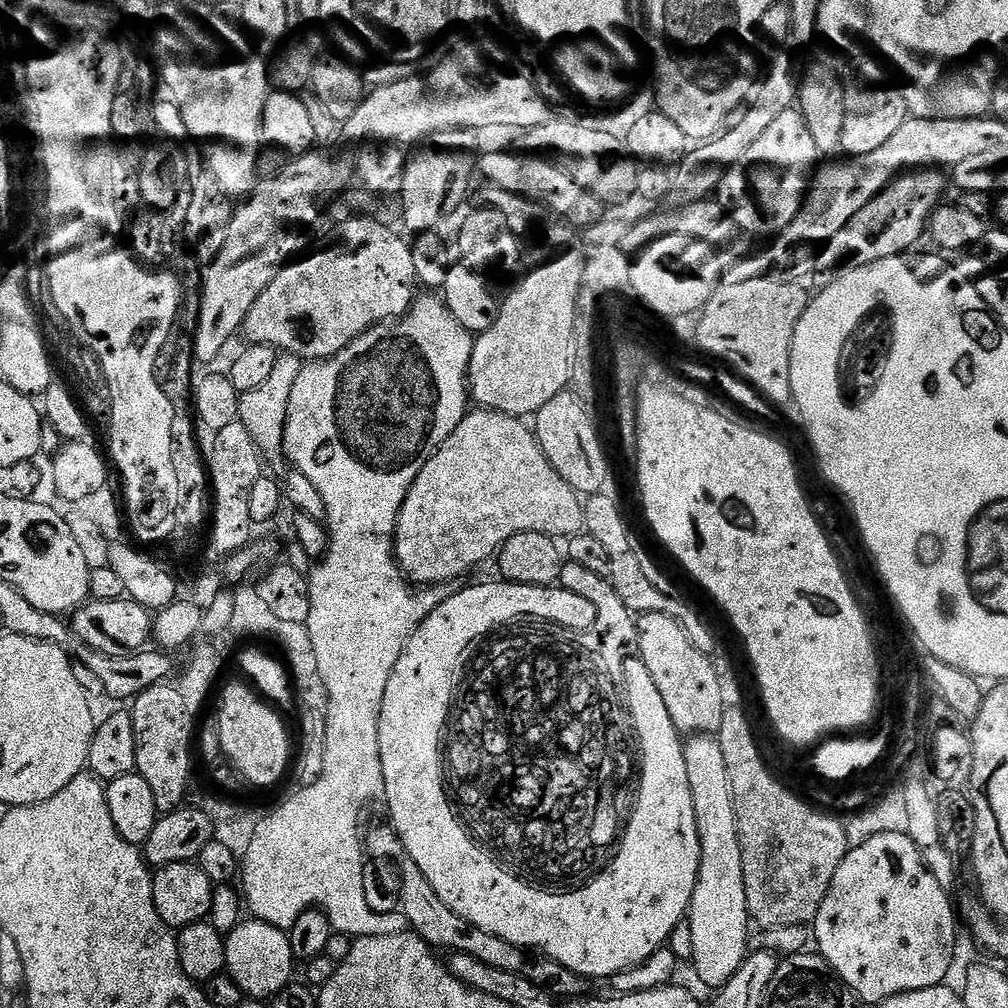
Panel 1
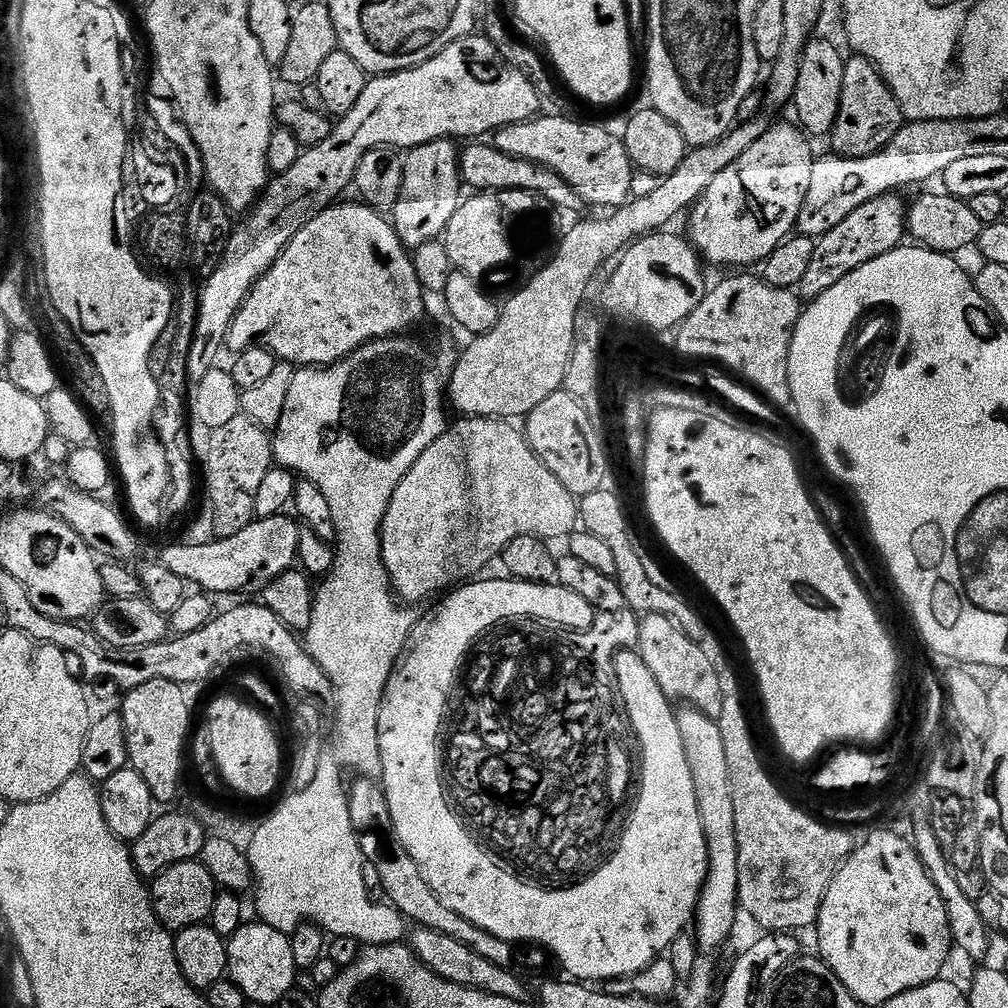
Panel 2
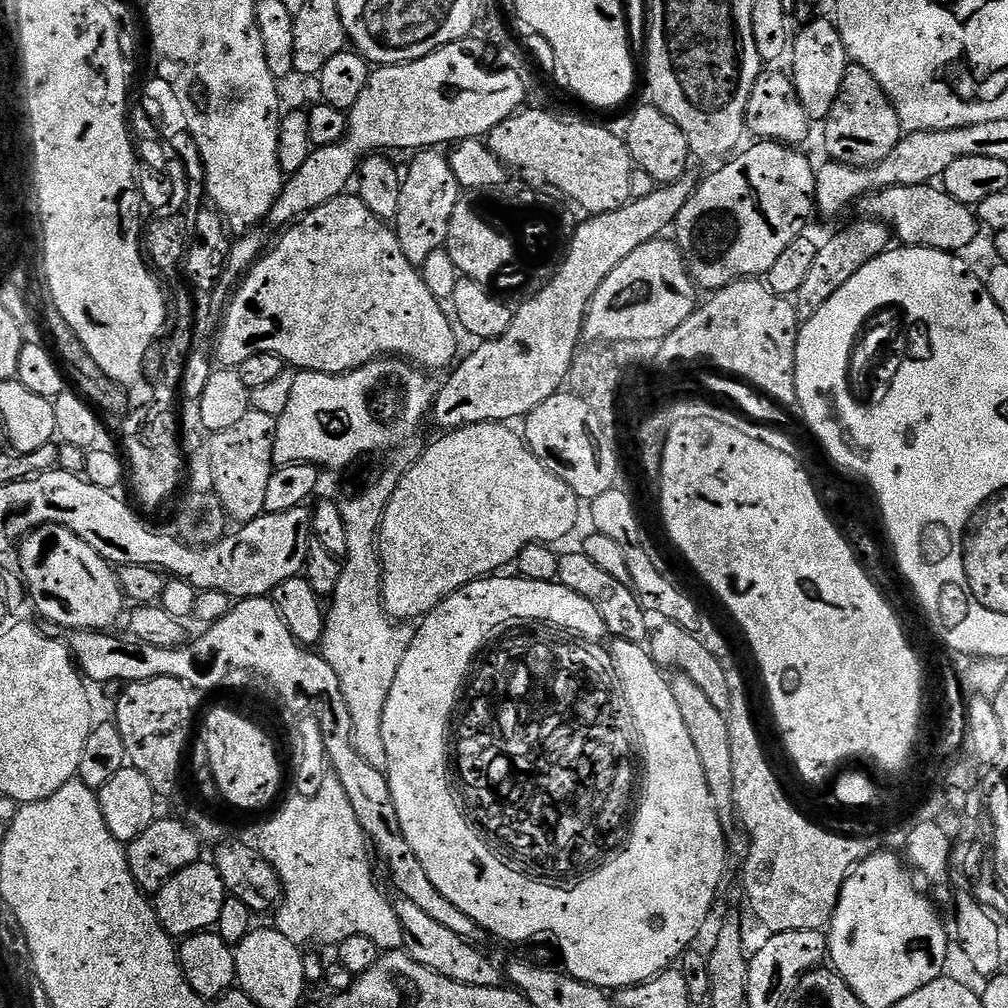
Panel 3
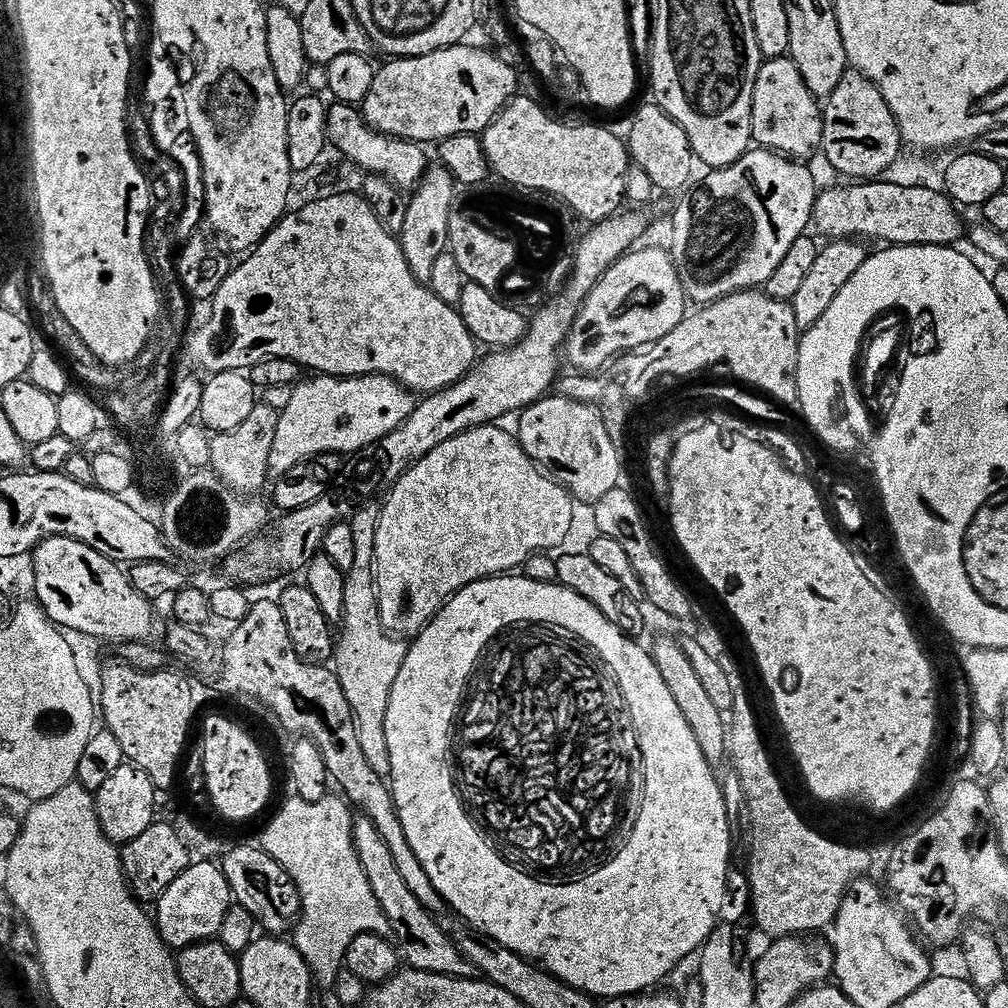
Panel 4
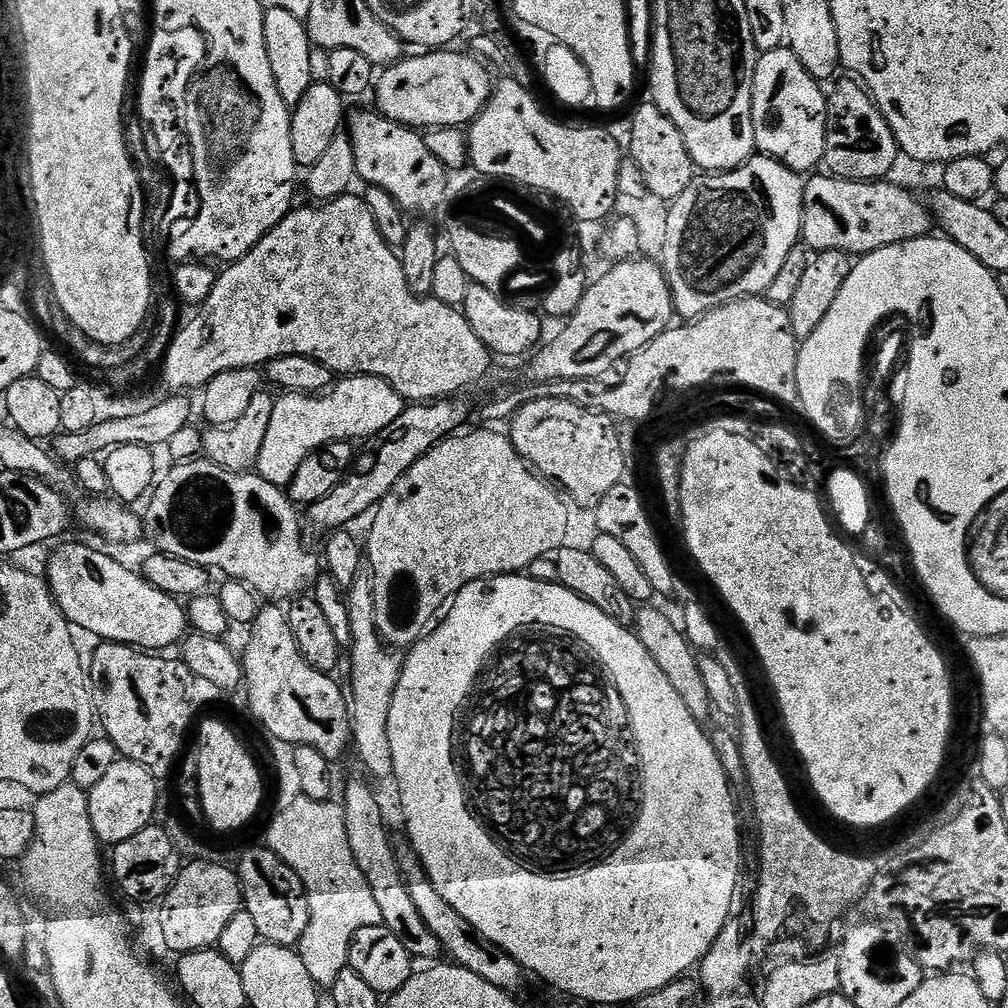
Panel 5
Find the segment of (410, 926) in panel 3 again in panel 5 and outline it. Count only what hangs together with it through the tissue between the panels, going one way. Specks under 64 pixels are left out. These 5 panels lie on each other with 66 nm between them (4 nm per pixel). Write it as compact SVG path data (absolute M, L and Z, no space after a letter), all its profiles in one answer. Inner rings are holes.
M352 780L344 788L342 807L346 838L350 838L350 854L354 854L358 870L362 870L362 878L370 882L370 890L378 902L378 910L382 910L382 925L398 936L402 945L406 946L406 950L417 961L435 961L435 956L442 952L440 943L438 938L434 938L434 934L430 934L430 926L422 922L422 914L418 914L414 898L410 898L410 890L396 861L393 837L388 837L388 828L384 825L384 812L380 809L379 798L372 793L372 788L366 781Z

